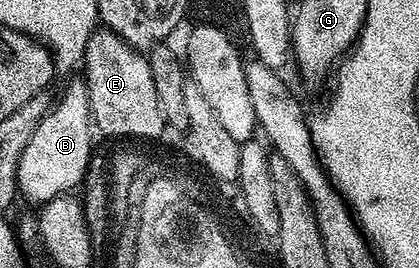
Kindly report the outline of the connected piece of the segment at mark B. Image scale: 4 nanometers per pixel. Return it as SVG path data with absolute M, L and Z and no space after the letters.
M78 81L64 88L61 102L58 101L45 116L45 120L37 124L33 140L29 140L29 144L25 144L25 152L21 152L16 172L18 193L36 204L60 198L62 194L71 194L74 186L75 189L82 187L83 178L87 175L87 165L93 153L93 119L87 83Z

